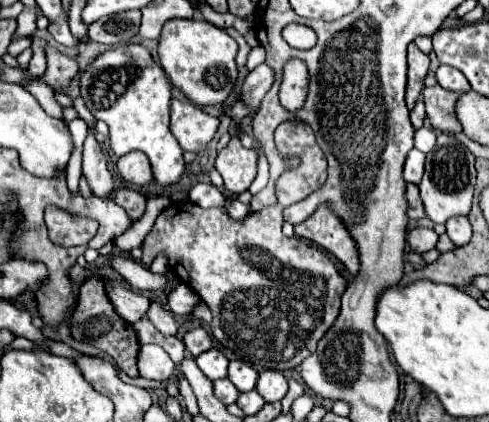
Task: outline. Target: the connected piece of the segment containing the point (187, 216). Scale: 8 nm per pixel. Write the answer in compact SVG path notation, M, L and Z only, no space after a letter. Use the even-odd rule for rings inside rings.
M191 201L171 203L155 221L155 227L143 241L143 265L151 265L153 257L165 251L169 269L207 303L213 313L213 337L237 357L257 363L265 369L291 371L311 355L329 327L339 317L341 295L347 279L325 251L307 245L299 237L285 237L281 233L281 207L267 207L247 215L243 221L231 221L221 209L203 209Z

